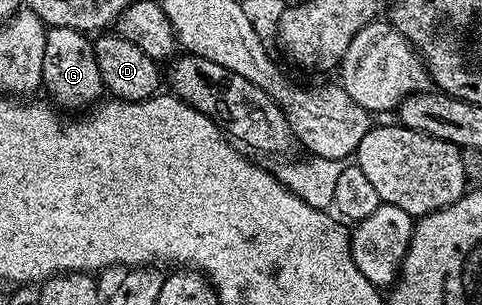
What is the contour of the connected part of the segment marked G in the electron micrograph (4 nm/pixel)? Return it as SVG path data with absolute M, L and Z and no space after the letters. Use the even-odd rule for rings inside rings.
M69 27L48 28L45 39L42 88L47 89L46 96L53 99L56 106L67 111L86 110L104 96L105 90L101 71L97 67L95 47L88 34L82 33L80 29L70 29Z

